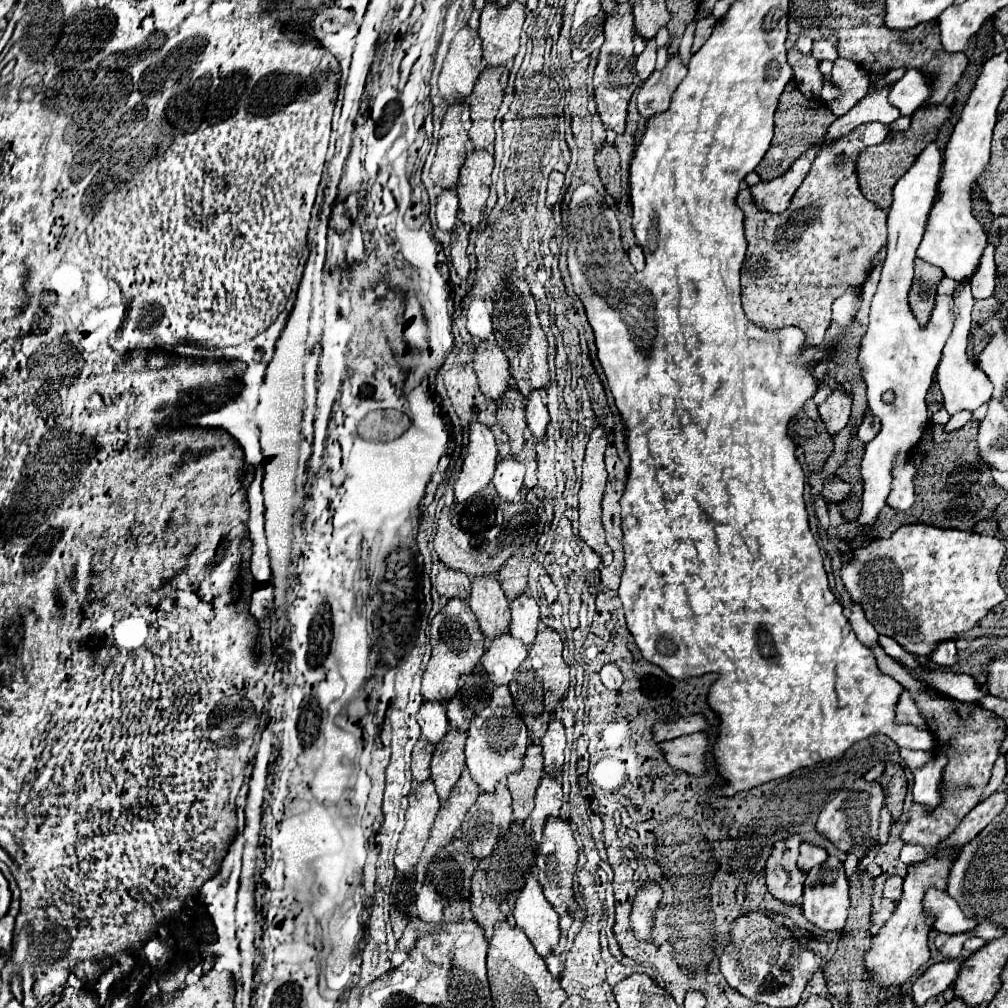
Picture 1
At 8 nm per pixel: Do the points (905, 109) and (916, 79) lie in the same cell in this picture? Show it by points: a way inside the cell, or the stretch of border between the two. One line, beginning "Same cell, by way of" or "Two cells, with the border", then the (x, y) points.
Same cell, by way of (916, 94)

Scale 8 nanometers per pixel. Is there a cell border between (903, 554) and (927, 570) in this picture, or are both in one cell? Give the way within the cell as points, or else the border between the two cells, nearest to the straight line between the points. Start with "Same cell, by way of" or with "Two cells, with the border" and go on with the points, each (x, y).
Same cell, by way of (918, 551)

